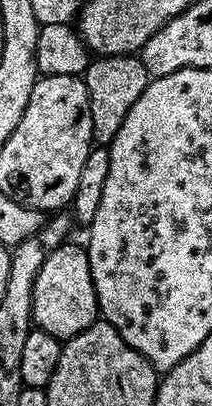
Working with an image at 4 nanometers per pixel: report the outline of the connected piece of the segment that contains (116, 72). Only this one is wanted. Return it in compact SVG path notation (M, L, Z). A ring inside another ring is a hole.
M141 55L98 56L91 59L84 73L88 102L92 110L92 134L94 144L108 146L116 138L120 126L124 126L124 118L128 118L128 110L136 106L136 98L144 94L150 85L150 71L144 66Z

